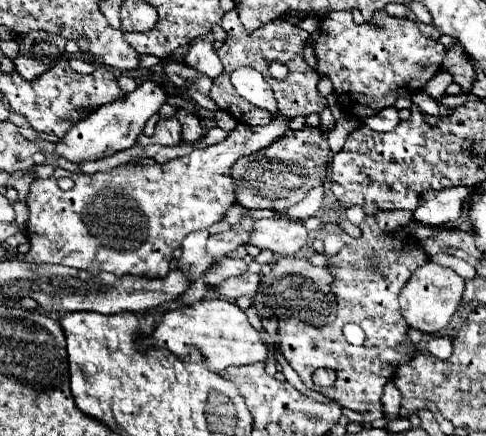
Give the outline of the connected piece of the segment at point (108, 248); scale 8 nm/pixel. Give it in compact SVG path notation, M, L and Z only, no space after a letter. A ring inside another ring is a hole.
M241 67L233 73L233 87L241 97L251 101L253 105L271 111L275 117L265 127L249 127L249 125L237 125L229 137L223 143L195 149L193 153L167 161L163 165L159 163L127 163L119 165L111 171L93 173L93 175L77 175L69 173L65 169L55 169L55 173L49 179L35 179L31 183L27 207L29 207L29 223L27 223L27 235L31 243L31 251L25 255L17 255L19 259L33 261L33 263L57 263L67 265L75 269L85 269L91 273L113 273L117 277L121 275L137 275L147 279L159 279L169 273L171 253L181 247L181 241L191 233L199 229L209 229L213 223L221 221L227 213L227 209L235 203L235 185L231 177L233 165L249 155L265 149L277 137L287 133L289 119L277 113L277 101L273 97L271 87L263 79L263 75L251 67ZM61 177L69 177L75 185L69 191L61 191L57 181Z

